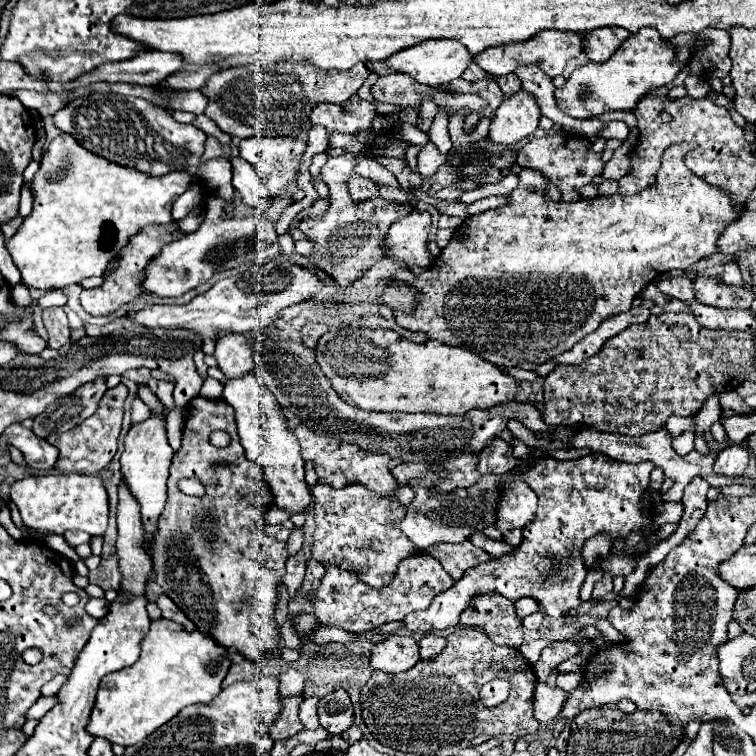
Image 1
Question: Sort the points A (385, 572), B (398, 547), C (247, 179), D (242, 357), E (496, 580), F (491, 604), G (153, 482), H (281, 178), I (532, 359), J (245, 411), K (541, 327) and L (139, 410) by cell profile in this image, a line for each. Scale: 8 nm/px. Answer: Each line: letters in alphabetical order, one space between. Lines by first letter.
A B
C
D
E
F
G
H
I K
J
L

